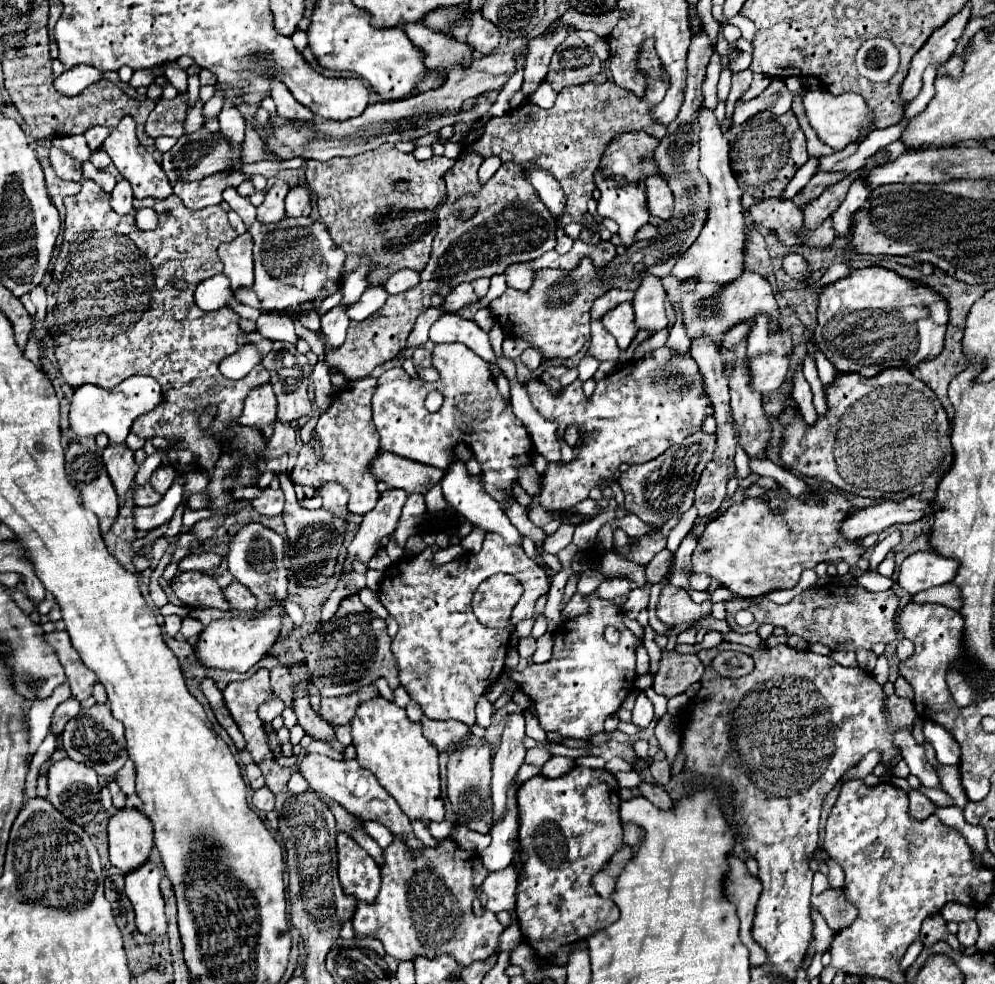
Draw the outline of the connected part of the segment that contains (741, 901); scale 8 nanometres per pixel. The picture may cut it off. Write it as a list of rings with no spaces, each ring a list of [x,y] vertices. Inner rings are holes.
[[[729,855],[727,863],[729,863],[729,871],[723,877],[723,893],[727,901],[737,907],[737,917],[741,921],[739,939],[751,953],[751,967],[761,967],[763,963],[767,963],[767,953],[751,935],[753,913],[755,913],[755,905],[761,893],[761,881],[749,875],[741,859]]]

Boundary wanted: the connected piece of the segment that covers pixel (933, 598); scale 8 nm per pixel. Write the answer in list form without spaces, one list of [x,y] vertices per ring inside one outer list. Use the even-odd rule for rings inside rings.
[[[953,583],[949,585],[941,585],[941,587],[933,587],[933,589],[927,589],[923,593],[917,593],[911,597],[913,603],[941,603],[945,607],[951,607],[951,609],[959,609],[961,607],[961,601],[959,601],[959,595],[957,595],[957,587],[953,587]]]

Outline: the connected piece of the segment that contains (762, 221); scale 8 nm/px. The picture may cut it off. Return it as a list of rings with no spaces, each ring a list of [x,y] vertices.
[[[783,197],[761,199],[755,205],[751,205],[749,215],[757,225],[773,229],[779,241],[785,245],[825,247],[835,239],[833,217],[825,219],[825,223],[815,231],[803,231],[801,209],[795,207],[791,199],[783,199]]]

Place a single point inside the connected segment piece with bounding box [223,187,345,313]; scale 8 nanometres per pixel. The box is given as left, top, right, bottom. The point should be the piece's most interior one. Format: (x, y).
(296, 263)

